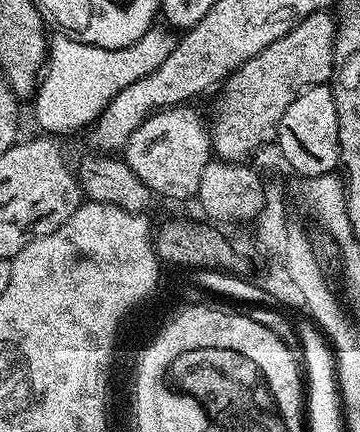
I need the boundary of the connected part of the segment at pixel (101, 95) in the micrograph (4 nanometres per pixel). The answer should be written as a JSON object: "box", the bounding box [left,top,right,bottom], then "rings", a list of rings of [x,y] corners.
{"box":[34,28,174,134],"rings":[[[153,28],[138,42],[134,42],[125,48],[99,48],[90,46],[72,39],[67,34],[56,34],[51,37],[48,45],[48,58],[46,67],[40,77],[40,83],[34,93],[36,100],[36,120],[41,124],[43,131],[48,134],[60,134],[56,132],[76,132],[79,128],[87,129],[96,123],[98,117],[104,113],[107,106],[122,90],[139,79],[146,78],[166,62],[174,43],[173,37],[168,37],[167,31],[159,32]]]}

